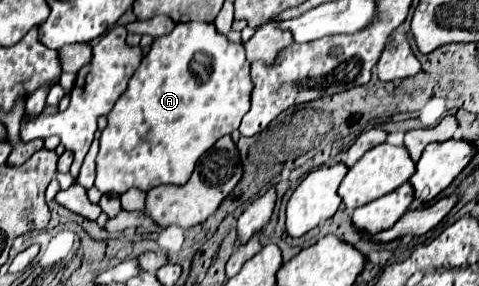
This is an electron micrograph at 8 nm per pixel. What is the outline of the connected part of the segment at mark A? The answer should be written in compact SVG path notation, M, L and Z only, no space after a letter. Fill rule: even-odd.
M179 23L175 29L153 41L151 51L141 61L125 95L107 115L109 125L99 139L97 179L95 187L101 193L123 195L129 189L151 191L159 185L183 185L197 159L215 145L223 135L231 135L243 115L249 111L253 83L249 77L249 61L241 43L229 43L227 37L215 31L213 23Z

